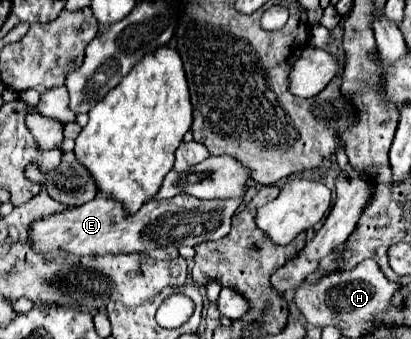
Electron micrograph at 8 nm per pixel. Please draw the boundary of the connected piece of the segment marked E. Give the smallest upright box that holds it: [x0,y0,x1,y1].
[29,194,243,256]

